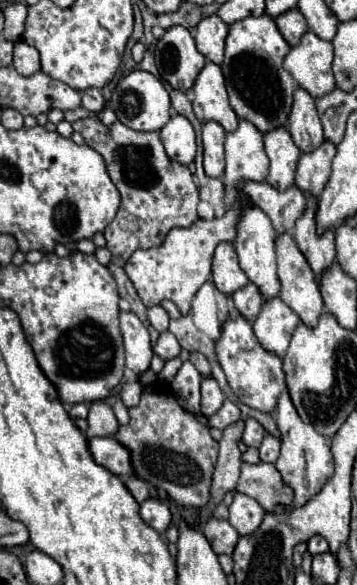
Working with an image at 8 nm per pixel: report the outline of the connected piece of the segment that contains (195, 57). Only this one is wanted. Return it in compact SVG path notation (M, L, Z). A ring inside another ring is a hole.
M175 25L165 31L155 47L155 63L161 77L173 87L187 93L197 75L201 73L205 61L203 55L197 51L191 33Z

